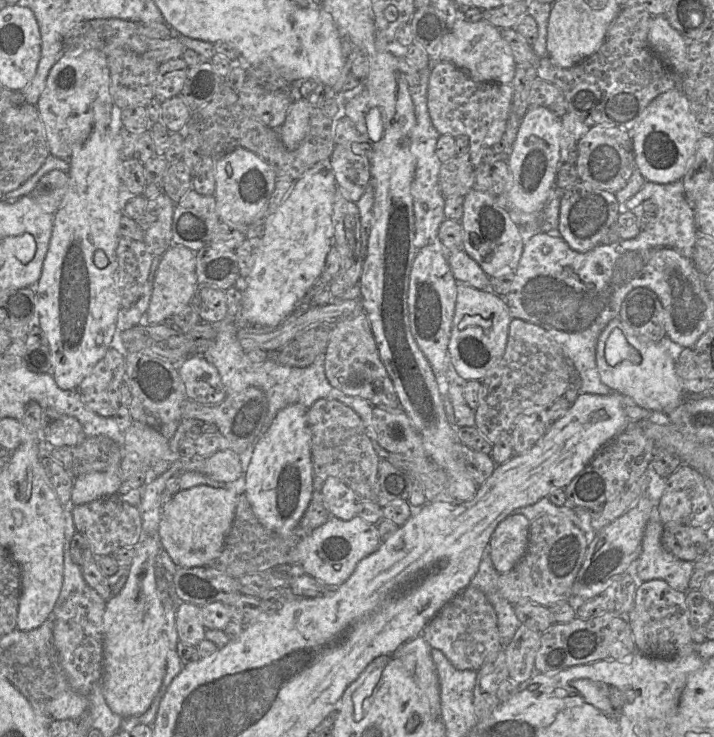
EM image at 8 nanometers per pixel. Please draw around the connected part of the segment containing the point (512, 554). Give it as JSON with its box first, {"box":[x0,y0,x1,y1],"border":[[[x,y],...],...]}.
{"box":[487,514,530,574],"border":[[[511,514],[496,526],[487,552],[499,574],[510,571],[525,554],[529,526],[530,521],[521,514]]]}

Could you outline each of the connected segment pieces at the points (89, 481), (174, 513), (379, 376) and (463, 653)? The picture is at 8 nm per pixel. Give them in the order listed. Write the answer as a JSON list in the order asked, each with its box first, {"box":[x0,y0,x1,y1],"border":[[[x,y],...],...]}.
[{"box":[71,469,123,505],"border":[[[108,469],[104,472],[92,472],[74,479],[71,502],[81,505],[96,499],[117,494],[123,482],[117,469]]]},{"box":[158,485,237,567],"border":[[[197,485],[175,493],[164,505],[158,536],[163,548],[177,567],[209,566],[221,554],[237,504],[234,490]]]},{"box":[325,312,402,409],"border":[[[365,312],[336,322],[325,351],[325,375],[329,383],[349,396],[360,396],[374,407],[402,409],[394,384],[383,365]]]},{"box":[421,585,502,671],"border":[[[471,585],[452,598],[429,621],[421,636],[431,648],[440,650],[458,670],[477,671],[502,648],[496,612],[485,594]]]}]

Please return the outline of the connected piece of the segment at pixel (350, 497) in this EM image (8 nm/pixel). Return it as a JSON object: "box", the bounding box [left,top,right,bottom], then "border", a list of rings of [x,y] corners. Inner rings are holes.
{"box":[320,477,356,520],"border":[[[328,477],[320,493],[332,517],[350,520],[356,516],[354,492],[340,479]]]}

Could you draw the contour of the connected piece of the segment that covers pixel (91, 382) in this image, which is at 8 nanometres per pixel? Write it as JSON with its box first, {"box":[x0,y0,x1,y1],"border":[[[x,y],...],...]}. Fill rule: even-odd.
{"box":[76,348,125,417],"border":[[[109,348],[76,389],[84,405],[103,417],[113,417],[120,406],[120,387],[124,383],[125,370],[125,356]]]}

